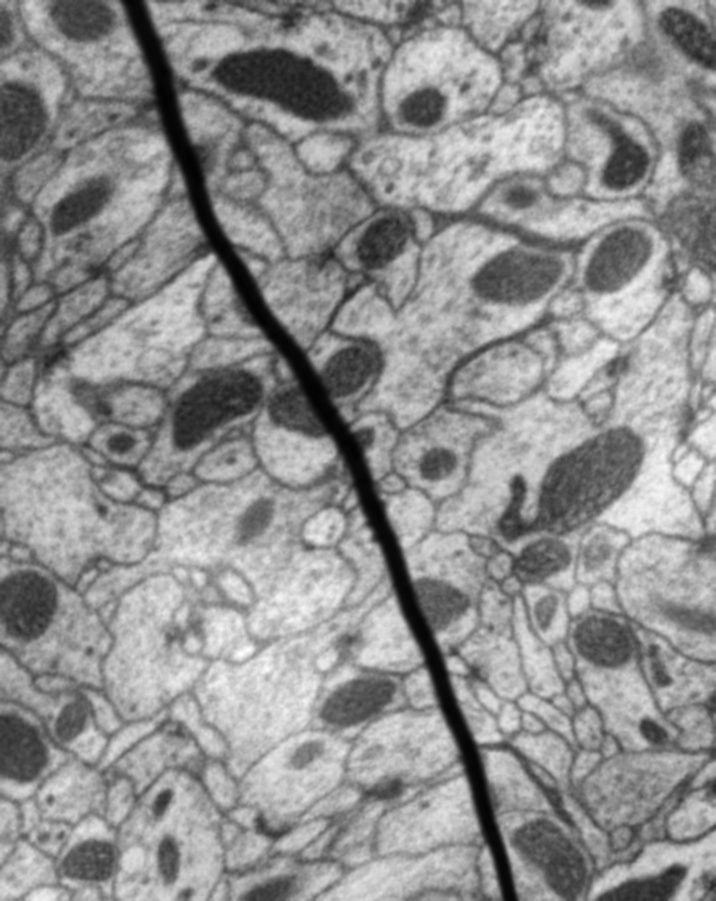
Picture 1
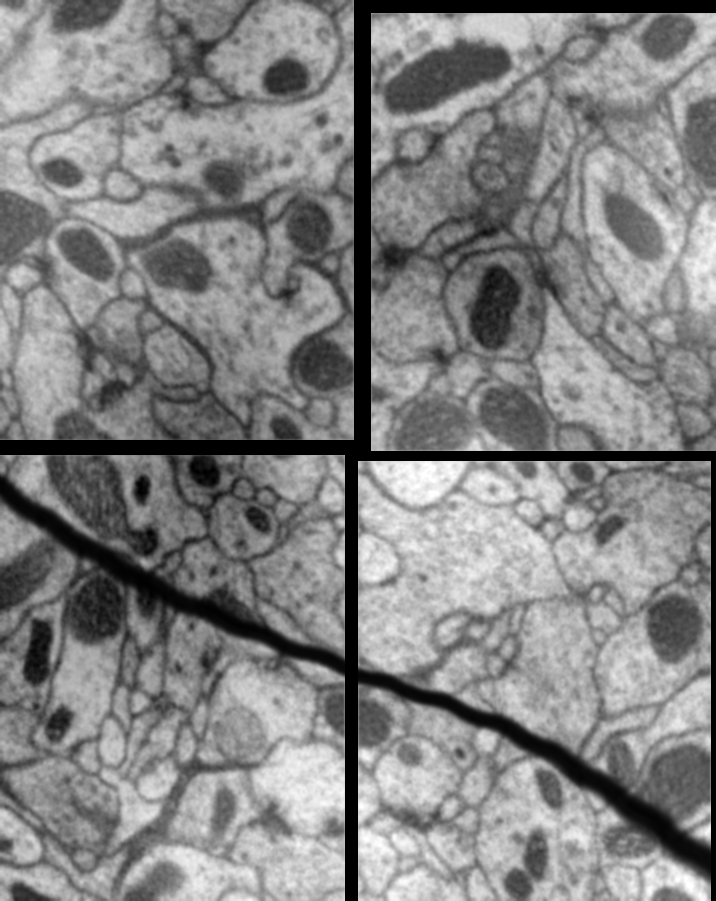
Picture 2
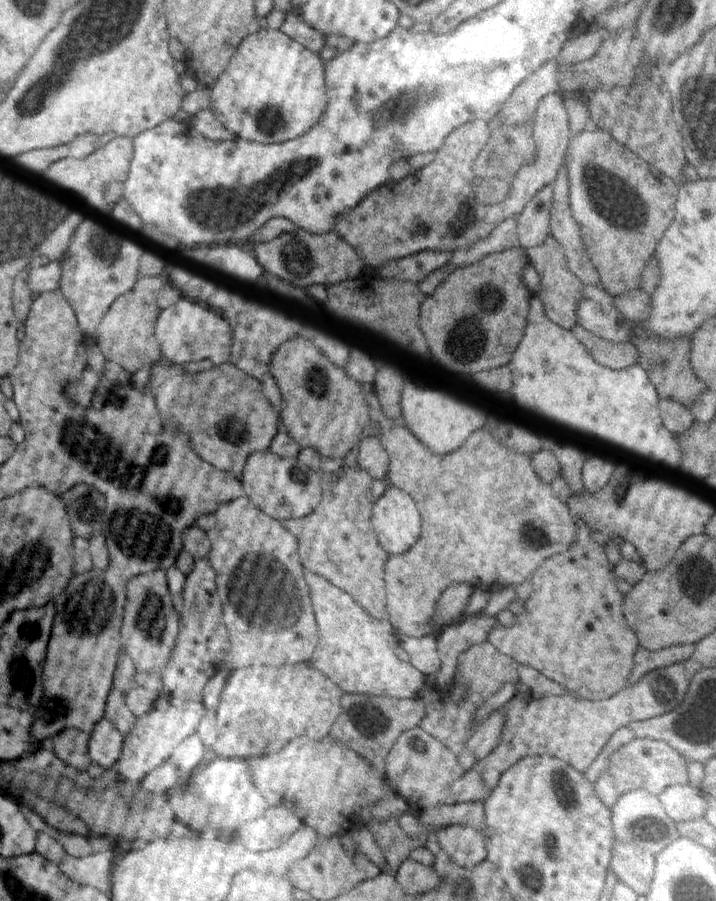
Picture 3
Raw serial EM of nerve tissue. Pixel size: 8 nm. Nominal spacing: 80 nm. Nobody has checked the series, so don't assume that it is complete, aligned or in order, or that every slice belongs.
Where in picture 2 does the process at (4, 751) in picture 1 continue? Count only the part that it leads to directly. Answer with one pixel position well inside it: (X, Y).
(680, 785)

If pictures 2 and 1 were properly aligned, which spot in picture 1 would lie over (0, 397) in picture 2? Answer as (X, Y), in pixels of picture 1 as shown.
(705, 417)

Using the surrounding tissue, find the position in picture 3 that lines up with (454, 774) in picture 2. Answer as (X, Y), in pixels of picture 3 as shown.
(462, 768)

